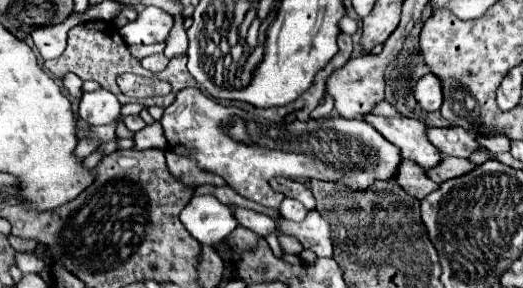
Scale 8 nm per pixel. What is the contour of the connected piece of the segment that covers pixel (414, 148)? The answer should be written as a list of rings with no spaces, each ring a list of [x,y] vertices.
[[[365,115],[365,121],[369,121],[385,139],[389,139],[393,145],[401,149],[401,155],[409,161],[415,161],[423,169],[433,169],[433,165],[441,163],[439,149],[427,139],[427,125],[419,119],[407,119],[407,117],[377,117],[377,115]]]

